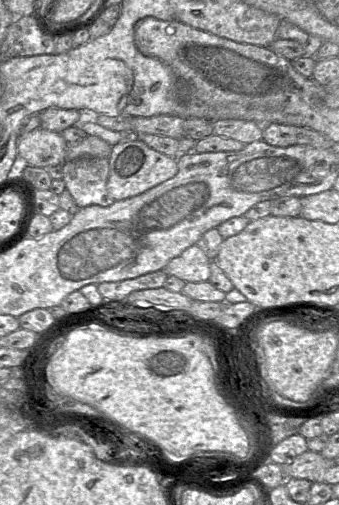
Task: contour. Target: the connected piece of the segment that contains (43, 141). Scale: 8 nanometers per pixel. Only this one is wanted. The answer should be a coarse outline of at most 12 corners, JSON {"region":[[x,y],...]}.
{"region":[[37,128],[22,134],[17,154],[28,166],[67,160],[60,133]]}

